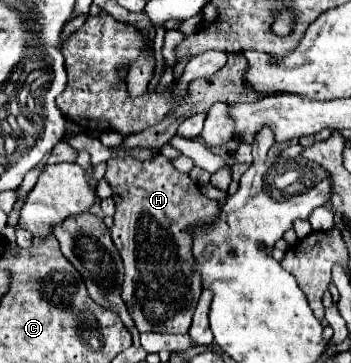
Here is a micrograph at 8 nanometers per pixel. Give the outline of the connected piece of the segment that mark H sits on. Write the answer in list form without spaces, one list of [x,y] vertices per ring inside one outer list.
[[[156,154],[150,160],[136,160],[132,156],[126,158],[112,158],[106,164],[106,182],[112,188],[112,198],[116,202],[116,214],[114,214],[114,226],[110,232],[114,234],[114,244],[124,260],[124,288],[122,296],[126,300],[128,312],[140,332],[168,332],[168,334],[186,334],[192,322],[194,308],[198,304],[202,286],[200,286],[200,274],[194,270],[192,260],[192,238],[186,232],[192,224],[206,224],[214,220],[214,216],[220,212],[220,206],[216,200],[206,198],[198,184],[184,172],[176,170],[174,164],[164,158],[162,154]]]

